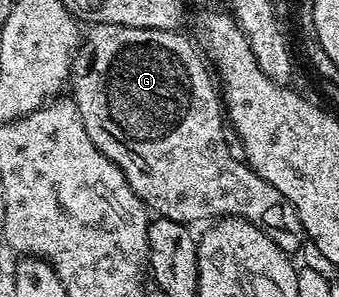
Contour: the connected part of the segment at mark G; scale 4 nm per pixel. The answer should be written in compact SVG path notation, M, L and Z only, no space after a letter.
M101 22L89 25L87 29L86 37L81 41L72 60L70 71L70 90L72 86L72 91L70 91L70 97L76 103L78 116L82 116L86 136L90 136L90 140L94 140L94 148L98 148L98 152L102 152L102 156L106 156L114 164L118 164L122 176L126 176L130 188L140 197L140 201L148 207L149 211L153 215L169 218L181 224L200 222L203 218L214 220L219 216L245 218L250 224L254 224L259 230L266 232L266 236L270 236L270 240L274 240L274 244L278 244L278 248L282 248L284 254L296 256L296 253L303 246L306 246L306 235L302 228L302 220L298 220L298 212L294 208L294 204L290 204L290 200L286 200L286 196L282 196L282 192L278 192L278 188L274 188L274 184L266 184L266 180L262 180L262 176L258 176L258 172L250 169L247 162L241 160L237 155L237 159L232 155L232 150L228 147L227 140L224 139L226 122L222 117L222 100L197 43L191 37L188 39L186 35L180 34L181 32L176 30L130 28L122 24L102 24Z

